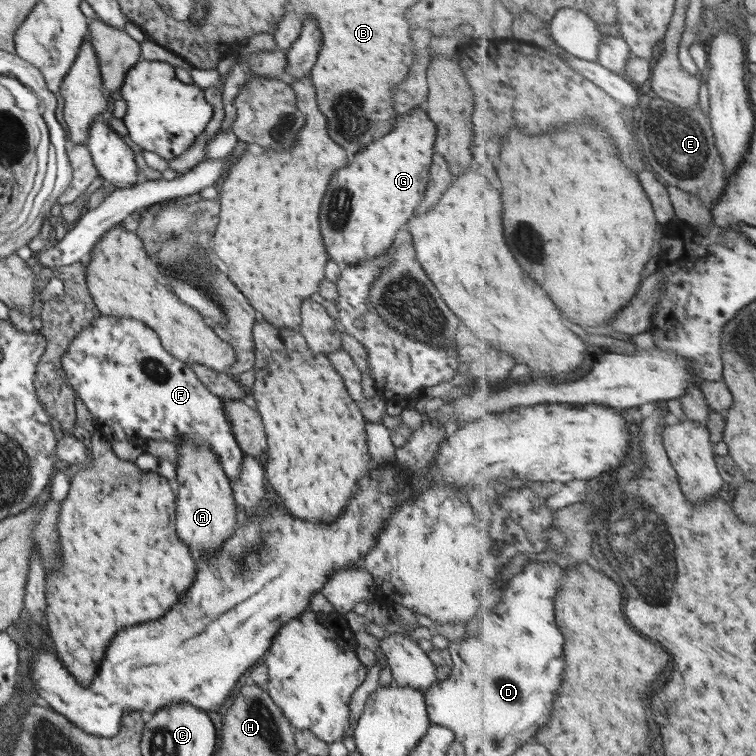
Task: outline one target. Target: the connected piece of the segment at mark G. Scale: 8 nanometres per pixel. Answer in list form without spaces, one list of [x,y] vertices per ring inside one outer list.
[[[420,105],[407,114],[396,114],[391,132],[363,146],[347,166],[331,174],[319,208],[327,259],[340,266],[355,265],[391,249],[397,231],[405,227],[427,188],[433,140],[435,125]]]

